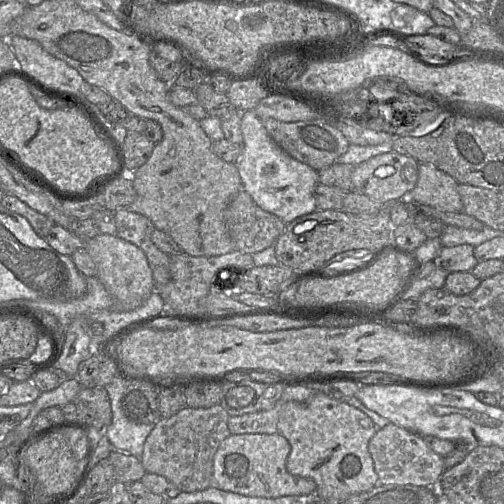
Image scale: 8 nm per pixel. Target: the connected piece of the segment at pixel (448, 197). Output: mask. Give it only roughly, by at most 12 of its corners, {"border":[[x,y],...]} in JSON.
{"border":[[420,163],[410,202],[464,212],[458,182]]}

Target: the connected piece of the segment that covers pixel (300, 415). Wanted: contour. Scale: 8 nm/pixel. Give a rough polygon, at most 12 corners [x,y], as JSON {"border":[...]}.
{"border":[[323,392],[284,403],[292,475],[340,503],[381,485],[378,429]]}

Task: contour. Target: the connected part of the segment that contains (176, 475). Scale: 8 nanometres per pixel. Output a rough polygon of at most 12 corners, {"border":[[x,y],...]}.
{"border":[[217,404],[161,418],[144,443],[146,472],[183,492],[214,486],[231,434]]}

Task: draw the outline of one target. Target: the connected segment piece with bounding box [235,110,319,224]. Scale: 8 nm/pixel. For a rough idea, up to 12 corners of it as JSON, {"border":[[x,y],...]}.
{"border":[[241,112],[242,188],[285,224],[316,211],[317,171]]}

